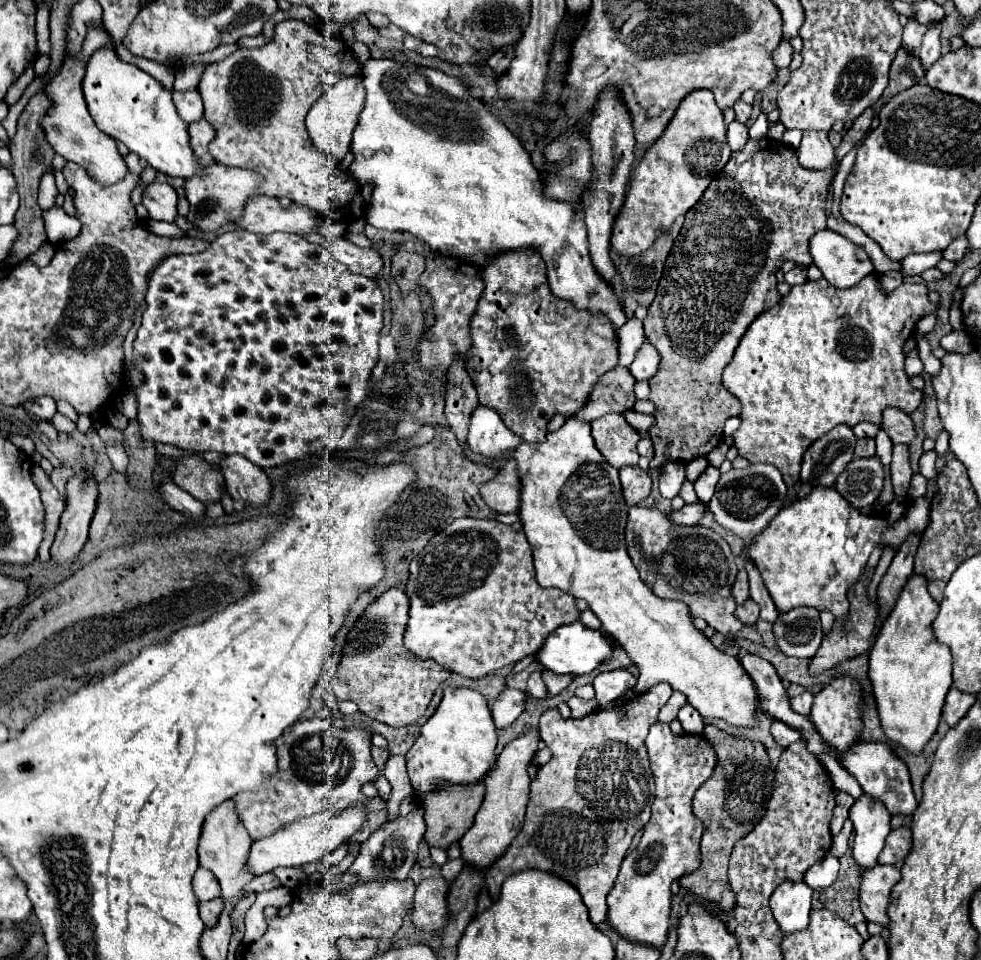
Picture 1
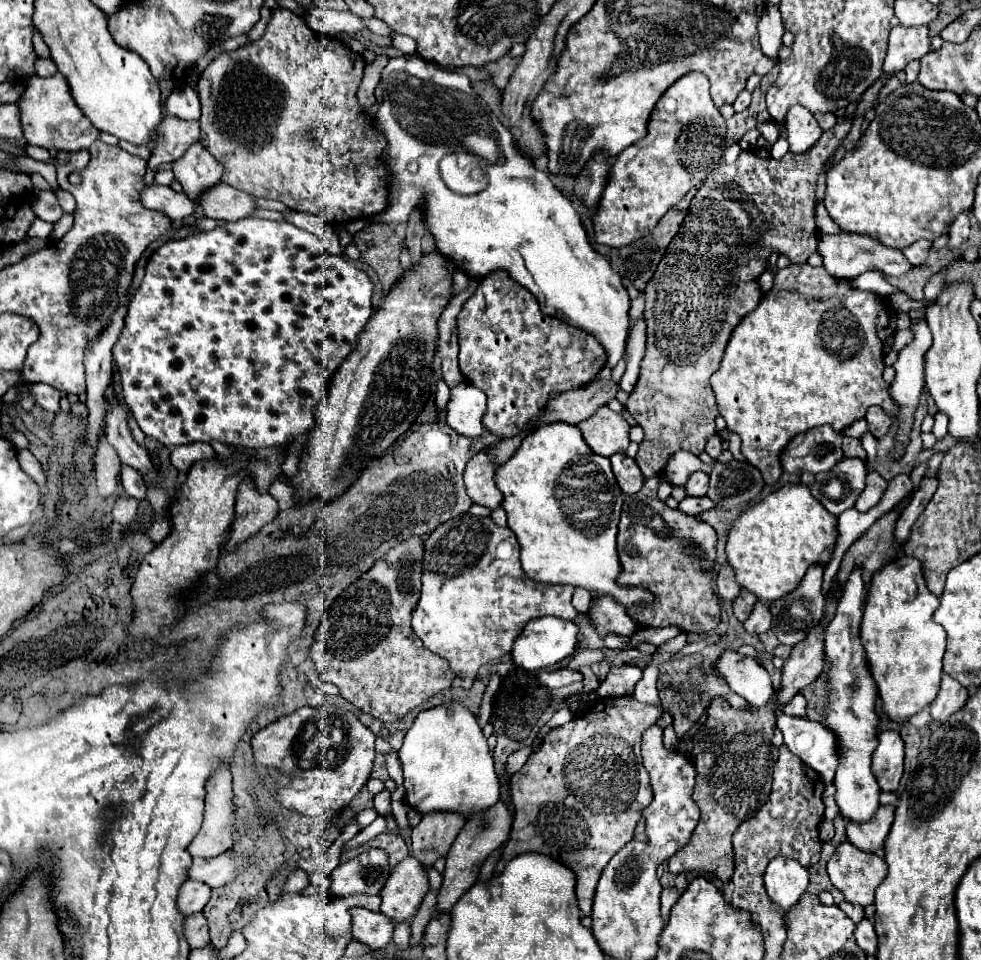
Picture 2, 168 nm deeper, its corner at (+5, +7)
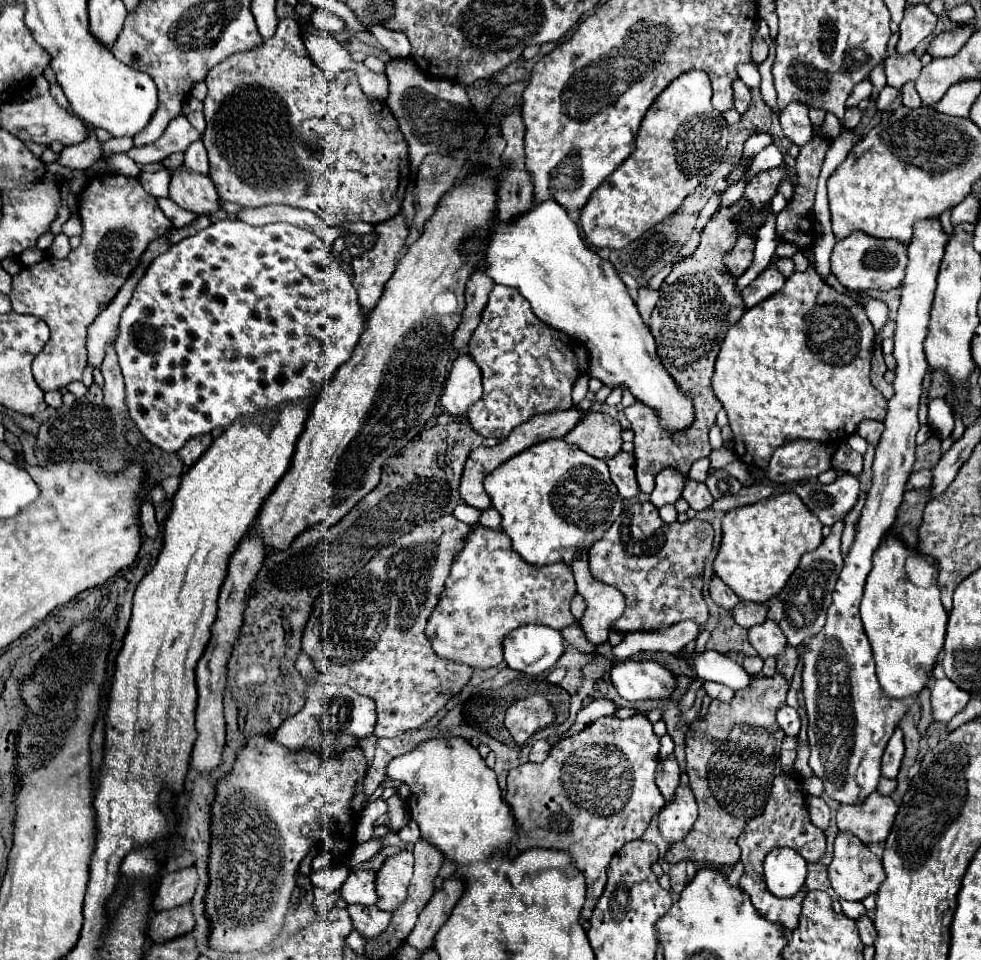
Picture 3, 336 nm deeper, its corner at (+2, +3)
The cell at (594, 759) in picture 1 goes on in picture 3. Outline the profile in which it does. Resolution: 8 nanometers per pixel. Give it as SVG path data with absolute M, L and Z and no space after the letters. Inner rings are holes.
M645 715L629 719L601 717L581 733L559 741L543 763L523 763L507 775L505 801L527 829L509 847L509 857L531 847L559 849L575 857L587 881L583 919L591 913L607 883L607 865L629 841L641 839L653 815L663 807L663 795L655 785L659 763L659 737Z

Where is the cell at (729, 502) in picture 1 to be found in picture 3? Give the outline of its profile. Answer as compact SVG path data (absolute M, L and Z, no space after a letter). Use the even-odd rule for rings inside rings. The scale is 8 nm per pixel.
M725 469L713 471L713 473L707 477L705 485L709 487L709 491L711 491L711 495L713 495L715 499L727 497L727 495L735 495L735 493L739 493L739 489L743 487L743 485L741 485L733 475L729 475Z

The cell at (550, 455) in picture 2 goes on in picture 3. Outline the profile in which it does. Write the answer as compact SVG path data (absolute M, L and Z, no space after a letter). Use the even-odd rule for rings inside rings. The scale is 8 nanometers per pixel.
M547 439L511 457L483 479L483 487L501 515L501 531L509 535L513 551L535 567L557 561L571 565L571 557L599 541L623 509L607 463L563 439Z

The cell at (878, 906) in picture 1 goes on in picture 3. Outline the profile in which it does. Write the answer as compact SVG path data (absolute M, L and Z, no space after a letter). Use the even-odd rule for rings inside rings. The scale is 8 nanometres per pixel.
M837 831L835 857L829 865L829 881L841 899L861 901L867 895L877 893L879 885L885 881L885 871L883 871L881 859L877 855L873 855L867 845L863 845L855 835L851 835L847 831Z

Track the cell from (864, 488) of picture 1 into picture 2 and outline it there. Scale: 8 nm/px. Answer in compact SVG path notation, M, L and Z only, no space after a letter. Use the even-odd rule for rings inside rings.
M844 457L834 469L816 475L810 491L834 515L854 507L858 495L866 487L868 467L856 457Z

